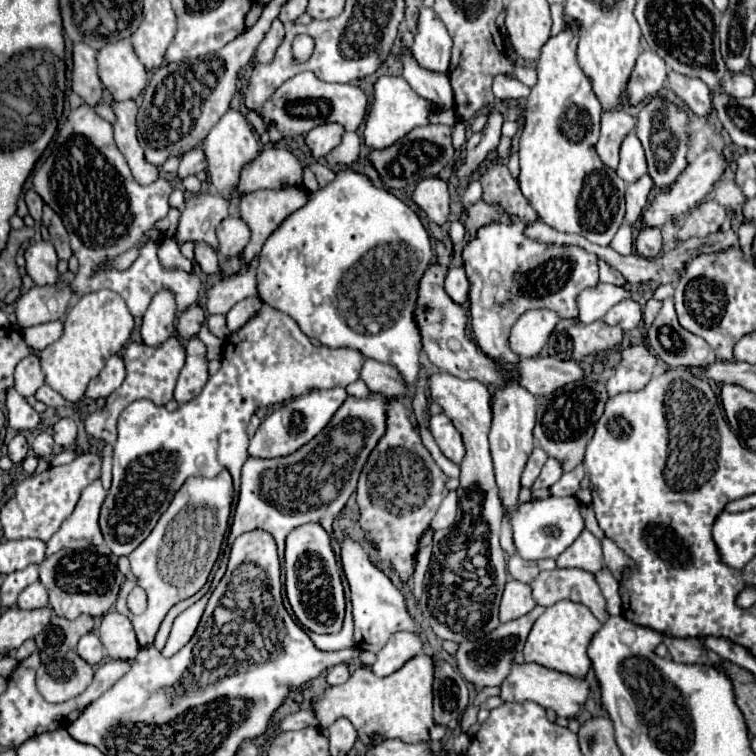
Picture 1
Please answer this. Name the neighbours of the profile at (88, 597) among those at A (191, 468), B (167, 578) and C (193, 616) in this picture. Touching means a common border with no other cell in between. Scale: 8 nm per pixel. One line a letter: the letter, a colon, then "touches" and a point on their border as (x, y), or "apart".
A: touches (110, 550)
B: touches (117, 597)
C: apart

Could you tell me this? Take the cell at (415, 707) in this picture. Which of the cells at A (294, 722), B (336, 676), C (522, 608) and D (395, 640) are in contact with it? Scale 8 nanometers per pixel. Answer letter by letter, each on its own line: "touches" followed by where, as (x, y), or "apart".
A: touches (316, 718)
B: touches (342, 683)
C: apart
D: touches (396, 669)

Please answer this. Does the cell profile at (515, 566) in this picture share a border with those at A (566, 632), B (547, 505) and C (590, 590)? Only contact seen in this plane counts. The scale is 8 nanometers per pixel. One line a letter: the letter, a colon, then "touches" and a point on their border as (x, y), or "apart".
A: apart
B: touches (533, 560)
C: touches (542, 571)

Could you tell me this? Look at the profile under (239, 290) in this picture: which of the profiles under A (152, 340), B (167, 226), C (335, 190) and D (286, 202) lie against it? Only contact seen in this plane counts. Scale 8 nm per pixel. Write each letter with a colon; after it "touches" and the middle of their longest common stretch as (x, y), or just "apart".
A: apart
B: apart
C: touches (256, 276)
D: touches (252, 258)

